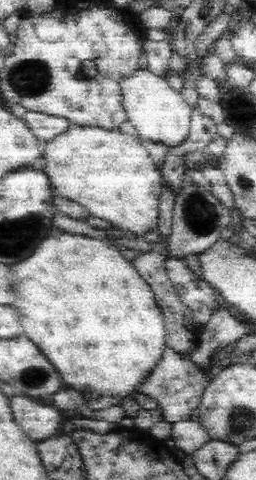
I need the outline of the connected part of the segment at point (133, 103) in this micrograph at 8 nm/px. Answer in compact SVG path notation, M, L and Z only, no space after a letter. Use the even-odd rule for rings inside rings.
M140 59L136 66L118 78L120 101L126 111L126 118L137 130L141 138L159 141L168 146L175 146L185 140L191 127L191 110L180 91L174 90L160 74L142 66Z

